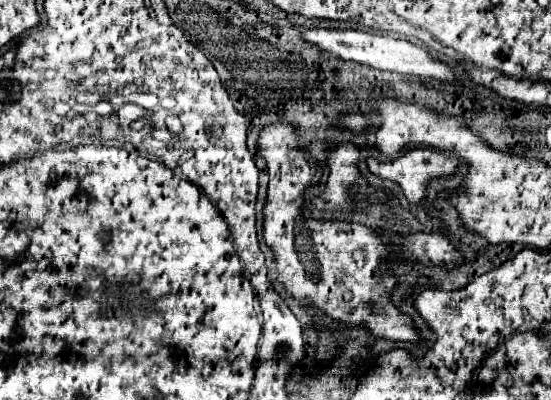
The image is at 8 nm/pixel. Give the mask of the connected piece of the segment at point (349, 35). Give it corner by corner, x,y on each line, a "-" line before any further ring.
301,28
301,36
305,42
311,42
313,46
321,46
321,50
343,58
343,60
353,60
359,64
367,64
377,70
391,70
391,72
401,72
401,74
415,74
419,78
437,78
437,80
449,80
455,84
455,74
451,68
445,64
433,60
423,48
401,40
393,36
379,36
379,34
369,34
361,30
343,30
343,28

